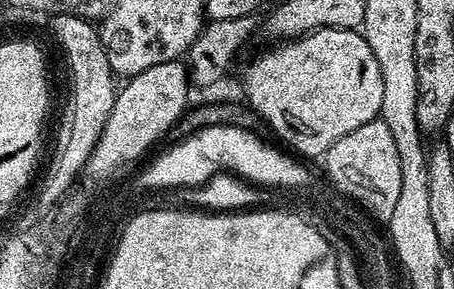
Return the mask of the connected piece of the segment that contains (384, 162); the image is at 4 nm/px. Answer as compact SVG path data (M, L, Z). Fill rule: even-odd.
M368 122L363 124L363 128L355 128L355 132L347 132L347 136L343 136L343 140L339 140L323 156L324 162L329 173L325 173L328 181L342 194L360 203L374 219L388 220L391 212L395 212L401 165L399 152L395 149L395 136L391 136L385 122Z

